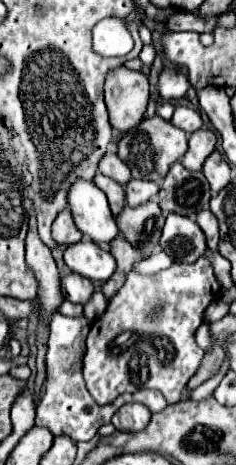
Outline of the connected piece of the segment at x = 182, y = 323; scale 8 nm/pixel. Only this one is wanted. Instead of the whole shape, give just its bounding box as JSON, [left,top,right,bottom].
[82,256,220,406]

